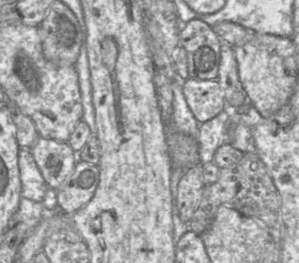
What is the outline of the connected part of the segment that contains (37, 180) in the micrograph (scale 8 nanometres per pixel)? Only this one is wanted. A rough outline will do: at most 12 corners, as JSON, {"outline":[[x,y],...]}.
{"outline":[[19,147],[21,196],[42,202],[48,186],[31,149]]}

